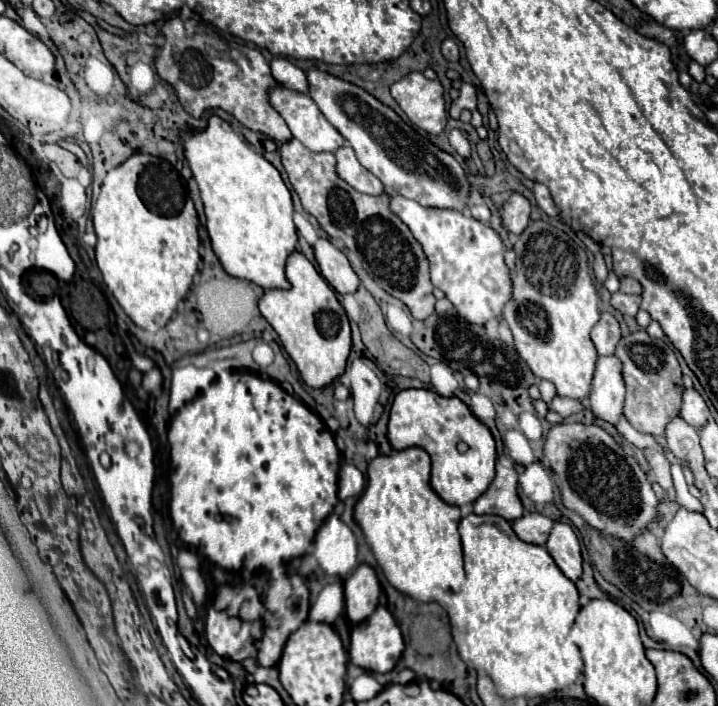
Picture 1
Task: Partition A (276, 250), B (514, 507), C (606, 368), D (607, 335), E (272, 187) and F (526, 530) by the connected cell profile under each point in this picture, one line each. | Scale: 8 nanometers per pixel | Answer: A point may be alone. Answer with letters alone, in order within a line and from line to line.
A E
B
C
D
F

